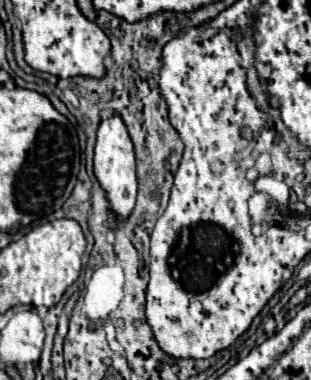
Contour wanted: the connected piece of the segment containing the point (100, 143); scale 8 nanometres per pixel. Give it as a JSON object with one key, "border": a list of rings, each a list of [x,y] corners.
{"border":[[[111,114],[101,118],[97,128],[97,144],[95,144],[95,176],[101,182],[107,198],[111,202],[111,210],[119,218],[127,218],[135,206],[137,198],[137,174],[135,174],[135,152],[133,142],[127,134],[127,128],[119,114]]]}

